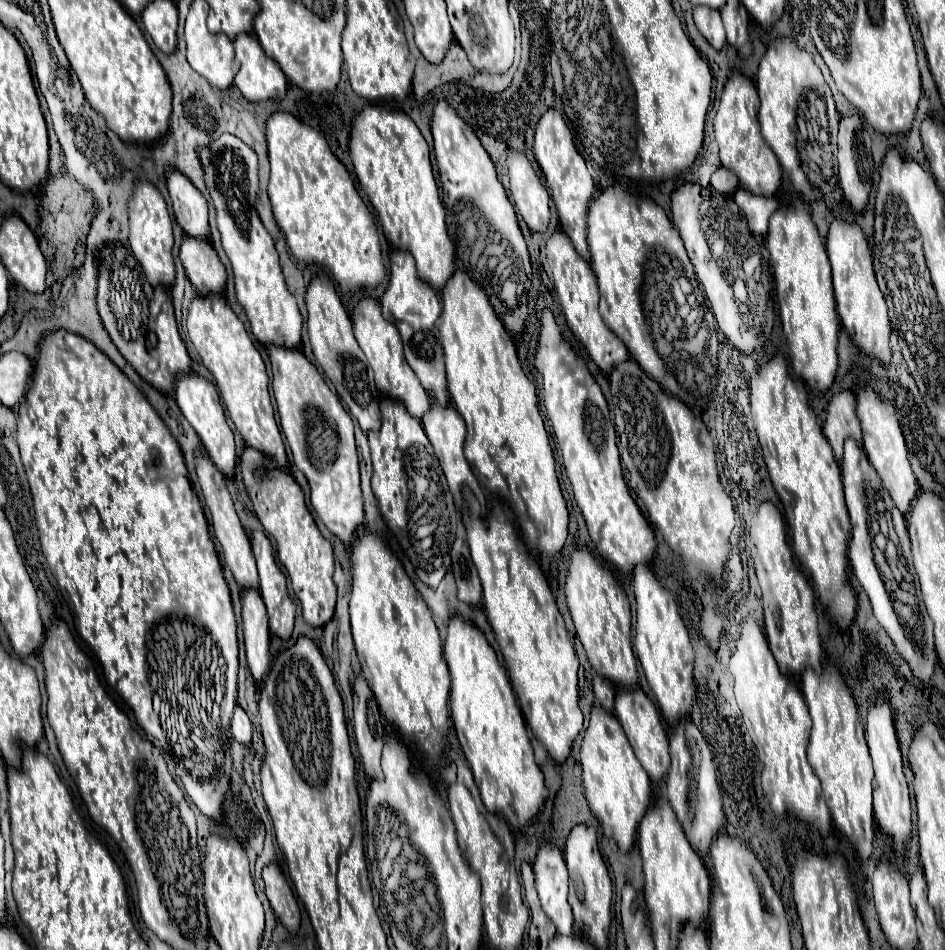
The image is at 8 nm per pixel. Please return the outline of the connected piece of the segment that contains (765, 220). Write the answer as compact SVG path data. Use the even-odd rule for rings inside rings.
M737 189L733 197L735 197L735 203L739 205L741 213L749 219L751 231L759 233L759 235L765 235L767 225L769 225L769 217L779 207L779 201L775 197L753 195L745 189Z

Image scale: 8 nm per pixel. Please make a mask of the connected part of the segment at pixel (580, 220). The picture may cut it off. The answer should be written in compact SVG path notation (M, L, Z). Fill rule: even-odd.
M549 109L547 113L541 115L541 119L539 119L537 127L535 127L533 151L535 151L535 159L537 159L539 167L541 167L541 171L545 175L547 187L551 191L551 197L555 201L561 229L571 239L575 251L585 261L589 261L589 247L587 247L587 207L589 207L589 201L591 201L593 193L597 191L597 187L595 187L595 181L591 177L591 173L587 171L585 159L579 155L579 151L577 151L577 147L573 143L571 129L567 127L567 123L563 121L563 117L561 117L559 111Z

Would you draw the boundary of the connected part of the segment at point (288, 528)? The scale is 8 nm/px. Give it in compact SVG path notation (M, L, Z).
M245 449L241 455L241 475L255 515L265 531L277 543L277 557L291 577L295 595L303 607L303 619L313 627L323 627L335 611L335 583L333 583L333 549L331 543L319 533L307 505L301 487L295 483L289 471L273 465L271 459L255 449Z

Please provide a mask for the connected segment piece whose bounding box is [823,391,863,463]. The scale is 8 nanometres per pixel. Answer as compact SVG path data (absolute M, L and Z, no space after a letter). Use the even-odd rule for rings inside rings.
M853 391L837 393L827 407L827 419L823 425L823 435L833 447L837 463L843 461L843 441L845 437L853 437L861 447L861 425L855 415L855 395Z

